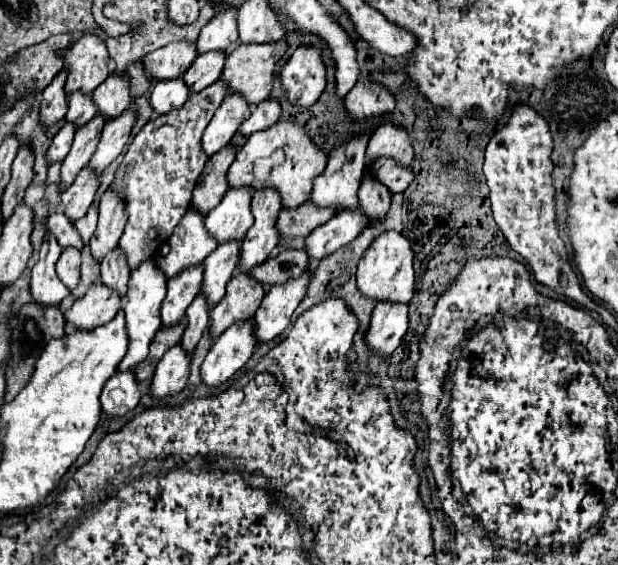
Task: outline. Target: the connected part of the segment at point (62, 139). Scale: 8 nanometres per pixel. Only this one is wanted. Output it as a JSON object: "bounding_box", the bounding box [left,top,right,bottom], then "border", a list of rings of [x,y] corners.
{"bounding_box":[47,122,77,162],"border":[[[65,122],[65,126],[55,134],[51,146],[49,146],[49,152],[47,152],[47,158],[49,162],[59,162],[67,156],[67,150],[71,148],[71,138],[75,136],[75,130],[77,126],[75,124],[69,124]]]}

